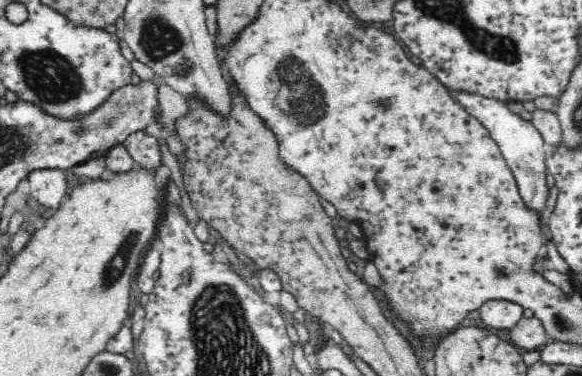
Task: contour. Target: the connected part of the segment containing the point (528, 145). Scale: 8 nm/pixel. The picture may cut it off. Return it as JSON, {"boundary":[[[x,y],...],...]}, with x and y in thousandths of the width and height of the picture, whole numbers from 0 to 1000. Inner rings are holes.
{"boundary":[[[766,231],[773,266],[780,277],[797,287],[811,311],[816,311],[832,338],[842,351],[842,362],[854,380],[854,391],[861,402],[873,447],[880,455],[883,479],[888,492],[890,519],[900,537],[902,551],[926,574],[926,596],[931,614],[931,662],[924,676],[935,678],[940,686],[938,665],[933,652],[948,646],[947,614],[942,604],[942,580],[931,577],[942,556],[942,524],[945,524],[945,497],[938,487],[938,471],[943,465],[938,441],[938,404],[935,402],[933,364],[919,346],[916,327],[911,319],[900,319],[890,303],[883,303],[871,282],[859,269],[806,247],[804,242],[787,239]]]}

